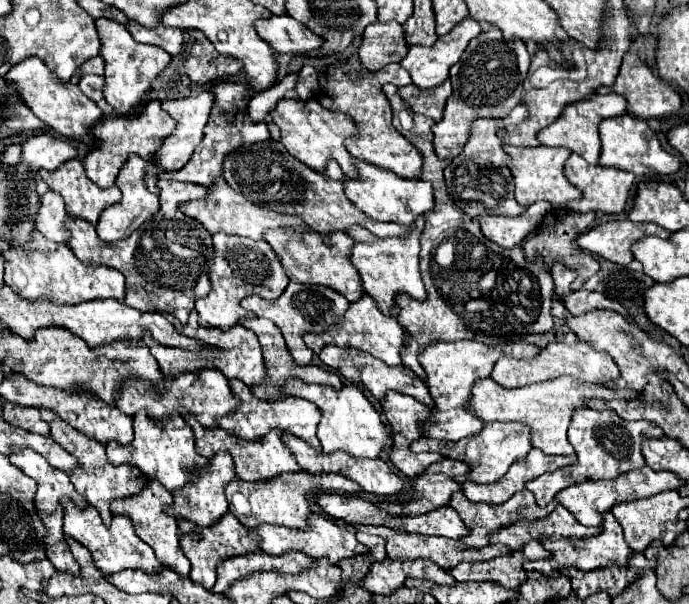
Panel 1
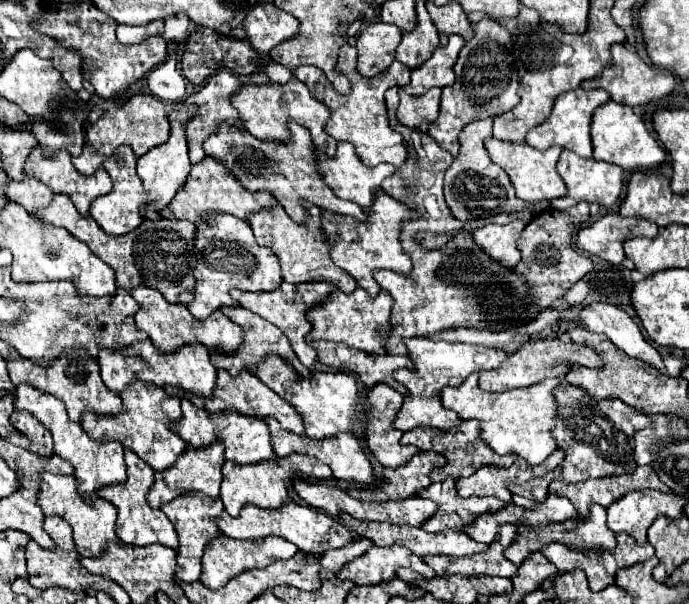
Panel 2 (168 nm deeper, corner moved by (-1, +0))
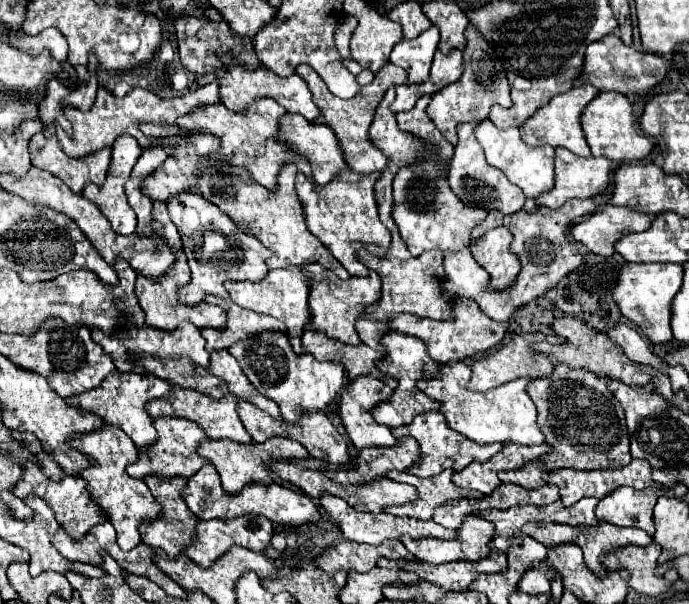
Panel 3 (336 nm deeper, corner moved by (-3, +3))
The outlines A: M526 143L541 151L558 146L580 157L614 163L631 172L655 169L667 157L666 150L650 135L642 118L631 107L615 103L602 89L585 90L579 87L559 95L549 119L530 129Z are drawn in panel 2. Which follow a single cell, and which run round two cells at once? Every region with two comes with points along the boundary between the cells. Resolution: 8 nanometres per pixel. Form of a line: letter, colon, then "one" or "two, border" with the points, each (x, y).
A: two, border (611, 100), (601, 104), (594, 111), (590, 120), (589, 138), (592, 142), (592, 157)

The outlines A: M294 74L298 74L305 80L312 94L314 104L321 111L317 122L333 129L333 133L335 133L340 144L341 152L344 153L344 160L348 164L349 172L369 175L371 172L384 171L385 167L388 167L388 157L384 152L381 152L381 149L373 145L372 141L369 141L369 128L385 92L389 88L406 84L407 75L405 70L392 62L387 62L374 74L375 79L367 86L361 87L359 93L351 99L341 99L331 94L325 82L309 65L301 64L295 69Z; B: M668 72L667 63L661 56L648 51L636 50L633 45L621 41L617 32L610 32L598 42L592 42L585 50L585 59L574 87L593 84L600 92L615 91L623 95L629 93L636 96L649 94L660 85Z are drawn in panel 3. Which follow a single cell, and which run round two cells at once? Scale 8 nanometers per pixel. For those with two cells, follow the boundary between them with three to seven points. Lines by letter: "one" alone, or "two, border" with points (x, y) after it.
A: one
B: one

